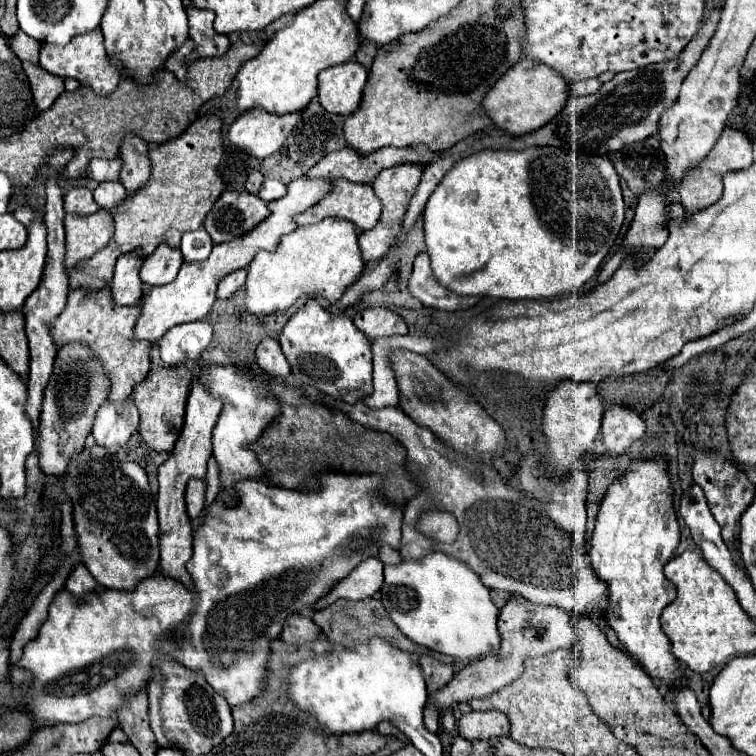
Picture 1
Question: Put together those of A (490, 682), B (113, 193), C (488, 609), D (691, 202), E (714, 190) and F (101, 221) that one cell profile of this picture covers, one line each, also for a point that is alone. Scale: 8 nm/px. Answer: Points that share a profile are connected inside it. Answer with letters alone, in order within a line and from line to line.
A
B
C
D E
F

